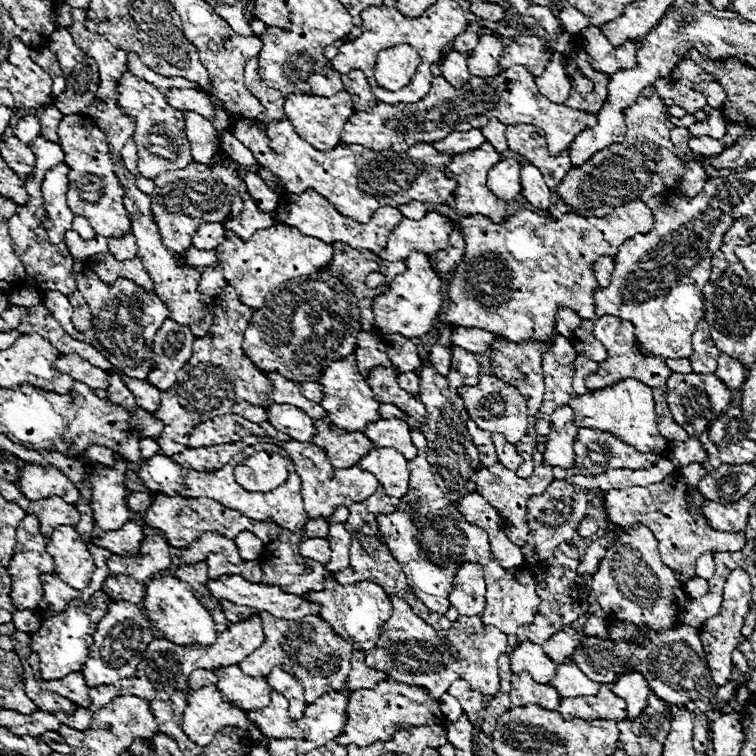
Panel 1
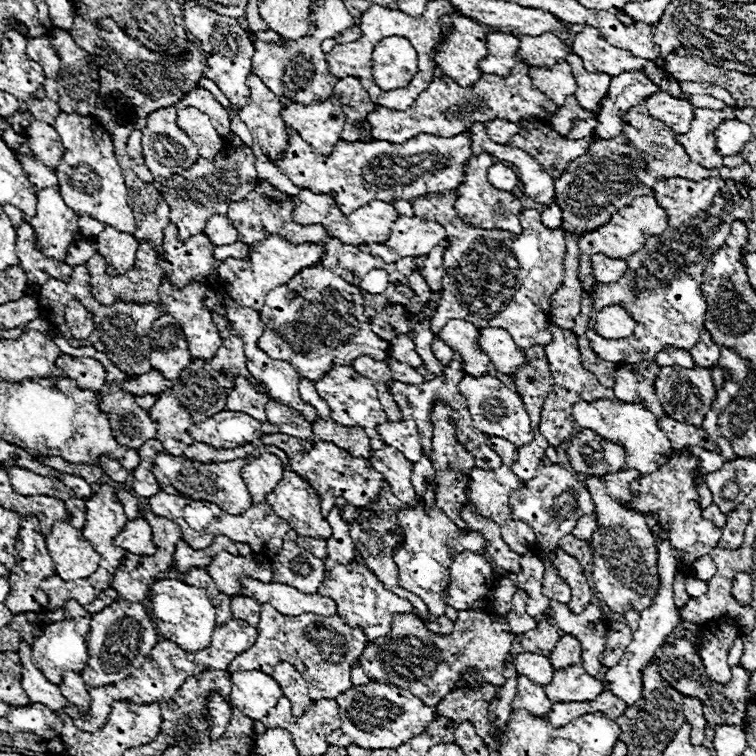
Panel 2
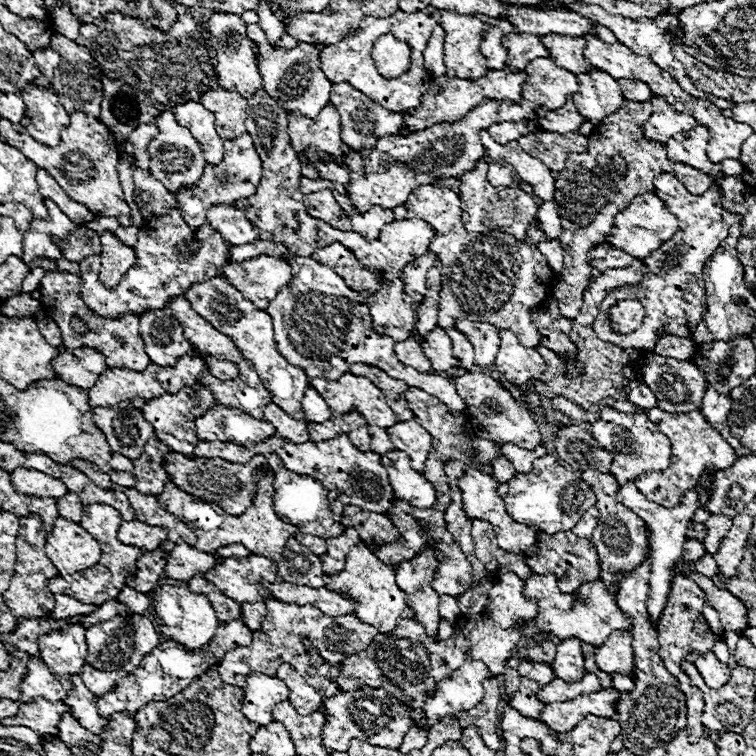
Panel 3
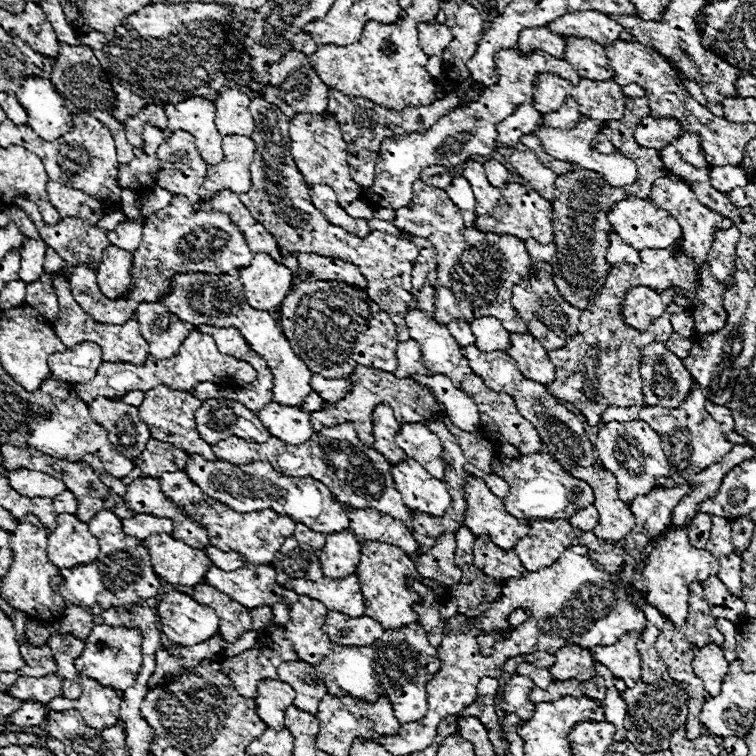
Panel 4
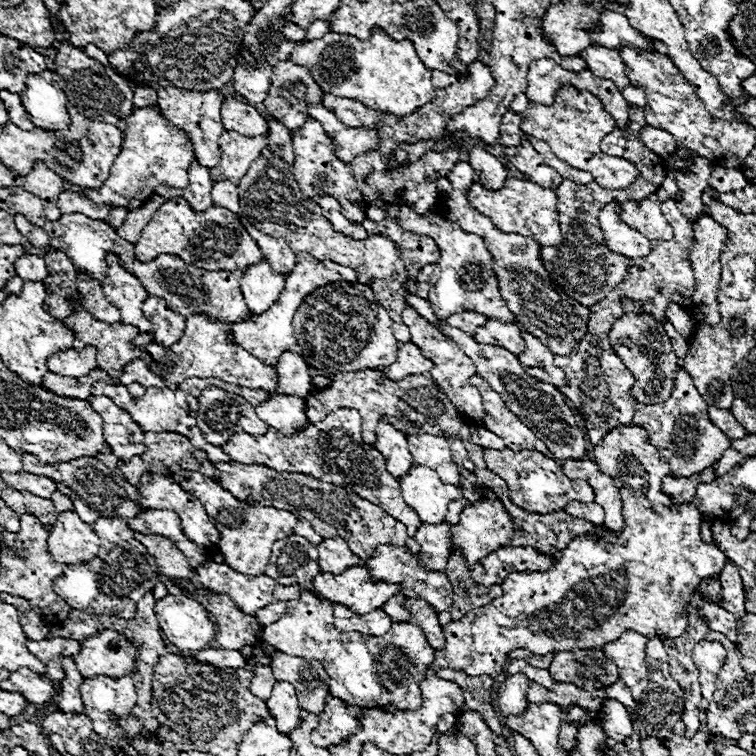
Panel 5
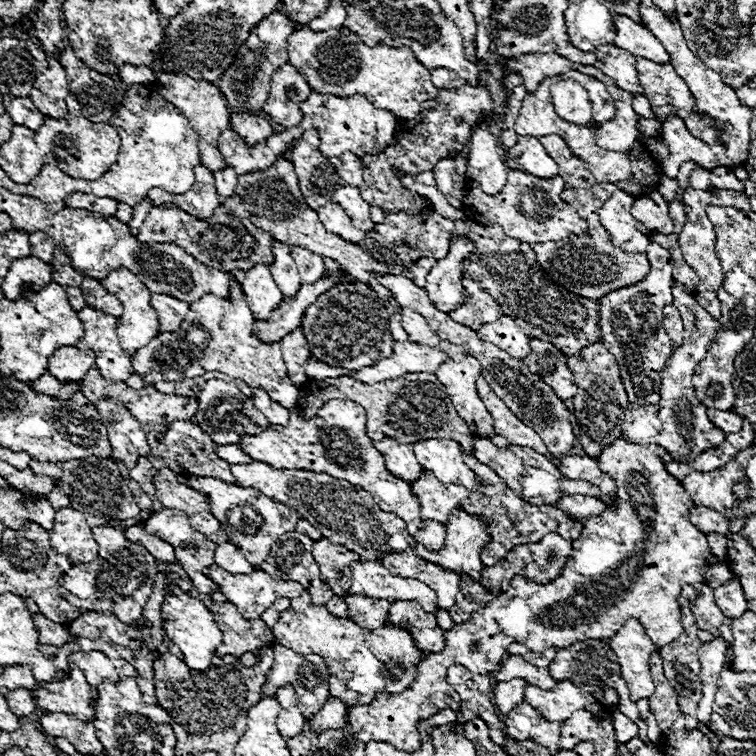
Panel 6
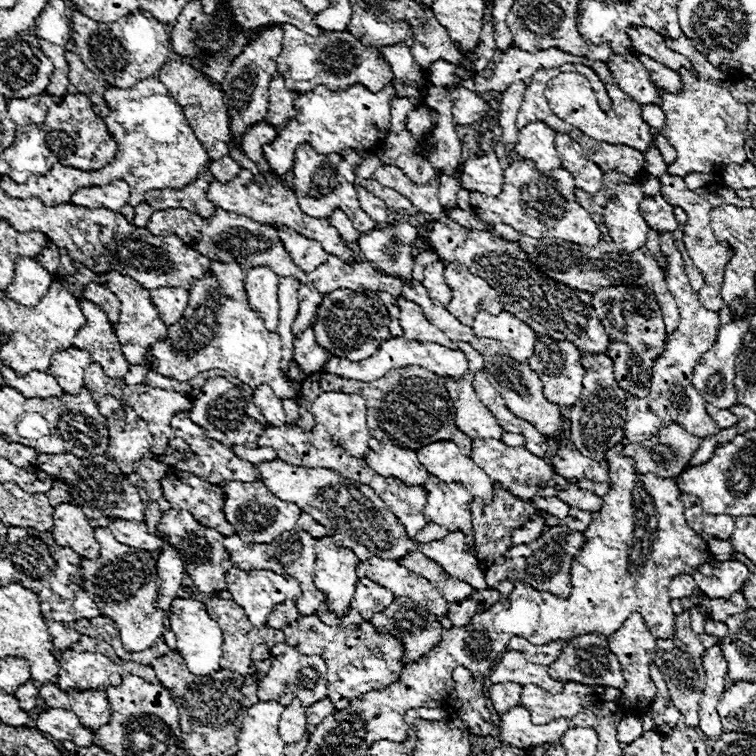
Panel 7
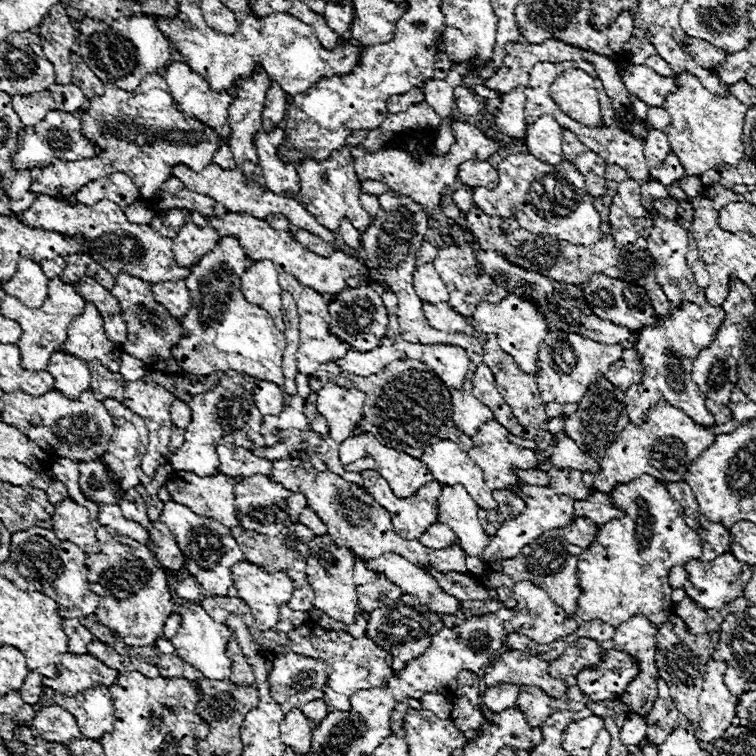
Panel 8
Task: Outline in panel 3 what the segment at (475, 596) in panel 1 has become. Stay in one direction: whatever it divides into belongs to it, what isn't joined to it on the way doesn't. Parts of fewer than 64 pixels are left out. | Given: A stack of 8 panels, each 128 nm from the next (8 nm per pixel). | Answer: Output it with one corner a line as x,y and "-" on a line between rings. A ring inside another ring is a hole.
456,542
436,544
438,568
432,580
432,588
438,594
458,598
472,586
472,568

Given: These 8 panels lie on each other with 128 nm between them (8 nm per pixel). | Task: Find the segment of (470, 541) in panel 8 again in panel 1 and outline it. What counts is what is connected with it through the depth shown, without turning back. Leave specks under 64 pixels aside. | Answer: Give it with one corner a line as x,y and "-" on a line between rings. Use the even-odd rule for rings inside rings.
374,448
364,458
358,460
358,466
362,470
368,470
370,474
376,474
376,480
380,480
388,496
402,498
408,492
410,482
408,460
400,452

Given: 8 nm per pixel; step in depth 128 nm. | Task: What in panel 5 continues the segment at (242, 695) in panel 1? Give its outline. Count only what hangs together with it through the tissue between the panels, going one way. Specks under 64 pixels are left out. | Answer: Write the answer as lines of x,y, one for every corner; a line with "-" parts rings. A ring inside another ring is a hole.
276,682
272,696
266,700
266,706
272,712
280,732
290,734
296,726
300,726
300,706
296,690
290,682

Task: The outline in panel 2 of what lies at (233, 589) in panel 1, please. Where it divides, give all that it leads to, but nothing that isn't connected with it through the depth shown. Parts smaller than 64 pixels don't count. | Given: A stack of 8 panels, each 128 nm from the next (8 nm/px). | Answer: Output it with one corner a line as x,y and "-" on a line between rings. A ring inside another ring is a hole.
240,578
240,584
246,588
246,594
260,604
268,602
276,610
288,616
298,616
304,612
320,614
320,616
334,616
336,614
336,602
332,598
320,596
320,594
304,594
288,584
280,582
256,582
252,578

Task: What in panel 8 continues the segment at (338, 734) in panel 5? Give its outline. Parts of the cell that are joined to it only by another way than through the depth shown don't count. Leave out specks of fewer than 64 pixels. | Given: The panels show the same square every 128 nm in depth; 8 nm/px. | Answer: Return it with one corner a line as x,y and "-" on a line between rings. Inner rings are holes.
312,700
312,702
304,704
300,710
302,710
302,712
304,712
304,716
306,716
306,718
310,718
312,722
320,722
320,720
324,720
324,718
326,718
326,714
328,714
326,704
324,704
322,700

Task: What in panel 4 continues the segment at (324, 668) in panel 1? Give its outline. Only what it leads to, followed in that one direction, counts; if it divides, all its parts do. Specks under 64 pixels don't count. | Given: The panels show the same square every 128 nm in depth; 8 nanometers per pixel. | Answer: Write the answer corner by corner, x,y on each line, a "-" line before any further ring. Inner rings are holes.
272,606
274,608
274,624
264,628
260,632
260,638
258,638
258,644
254,650
246,650
238,656
230,656
226,660
222,660
220,664
220,670
230,676
230,680
236,684
236,688
240,690
240,694
244,698
256,698
258,696
258,684
262,680
274,680
276,678
276,668
282,664
282,662
290,662
290,660
298,660
296,652
292,650
290,642
284,640
282,636
282,626
288,622
288,606
-
328,612
324,632
328,632
328,636
342,646
366,646
378,640
384,634
384,628
380,626
380,622
368,616
348,618
340,612

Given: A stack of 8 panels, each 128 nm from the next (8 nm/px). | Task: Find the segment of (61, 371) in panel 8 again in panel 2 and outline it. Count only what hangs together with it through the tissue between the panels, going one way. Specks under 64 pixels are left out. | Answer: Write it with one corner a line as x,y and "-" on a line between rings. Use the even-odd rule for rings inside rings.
62,354
60,358
56,358
56,366
64,370
64,374
70,380
74,380
80,388
86,388
86,390
100,392
100,388
106,382
106,370
94,358
76,358
76,356

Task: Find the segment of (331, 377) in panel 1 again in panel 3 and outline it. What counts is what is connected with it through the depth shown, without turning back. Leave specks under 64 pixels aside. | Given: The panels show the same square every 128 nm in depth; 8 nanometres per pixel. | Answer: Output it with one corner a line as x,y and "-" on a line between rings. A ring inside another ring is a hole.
342,374
338,380
328,380
328,378
310,378
310,386
314,390
320,392
320,396
328,402
330,410
334,414
344,414
346,410
350,408
358,408
366,422
368,422
368,428
370,428
370,434
372,434
372,450
376,450
376,454
386,454
386,452
392,452
394,446
392,446
392,440
388,440
388,432
386,428
388,426
394,426
396,424
396,414
392,412
392,408
386,404
386,398
384,394
364,376
354,376
354,374

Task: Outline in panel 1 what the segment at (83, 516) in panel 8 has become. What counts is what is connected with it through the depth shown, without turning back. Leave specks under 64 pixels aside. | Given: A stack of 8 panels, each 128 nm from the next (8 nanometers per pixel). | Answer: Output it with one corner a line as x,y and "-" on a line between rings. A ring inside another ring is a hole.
58,526
50,538
46,538
48,554
56,562
56,574
72,588
86,588
92,572
94,560
86,548
86,542
72,526

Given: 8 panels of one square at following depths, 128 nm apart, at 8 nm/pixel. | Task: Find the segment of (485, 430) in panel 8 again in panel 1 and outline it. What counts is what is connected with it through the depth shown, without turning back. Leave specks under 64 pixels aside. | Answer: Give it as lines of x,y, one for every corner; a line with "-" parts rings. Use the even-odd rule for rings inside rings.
552,480
548,490
540,496
532,496
526,502
526,522
530,528
530,534
526,538
526,546
522,548
522,554
526,562
536,564
546,558
550,558
560,542
572,542
576,538
578,524
586,518
586,512
590,508
588,496
584,492
578,492
574,484
568,480

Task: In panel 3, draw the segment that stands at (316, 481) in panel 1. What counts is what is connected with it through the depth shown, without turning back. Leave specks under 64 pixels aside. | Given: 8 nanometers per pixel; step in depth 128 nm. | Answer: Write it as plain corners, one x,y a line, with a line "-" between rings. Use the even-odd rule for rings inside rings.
274,434
272,438
266,440
264,454
268,452
278,454
286,470
292,470
296,474
308,474
310,478
316,478
318,482
322,482
326,490
336,490
340,494
352,496
354,504
360,510
386,514
394,504
394,490
390,486
388,472
380,462
380,454
358,450
346,434
340,434
330,440
322,440
322,442
304,442
304,444
294,444

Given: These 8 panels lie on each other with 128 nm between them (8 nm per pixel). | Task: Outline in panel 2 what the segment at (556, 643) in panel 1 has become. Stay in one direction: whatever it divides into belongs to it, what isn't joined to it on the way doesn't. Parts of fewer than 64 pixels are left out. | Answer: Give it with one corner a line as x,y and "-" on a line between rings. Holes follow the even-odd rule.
562,636
556,644
556,648
550,654
550,662
554,670
564,670
564,666
572,666
572,662
582,662
580,658
582,648
580,642
574,636

